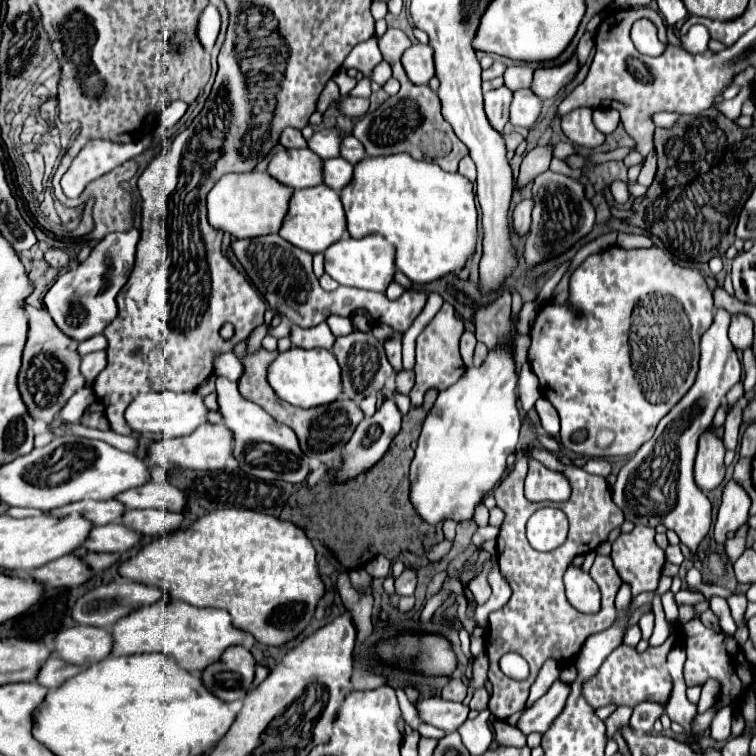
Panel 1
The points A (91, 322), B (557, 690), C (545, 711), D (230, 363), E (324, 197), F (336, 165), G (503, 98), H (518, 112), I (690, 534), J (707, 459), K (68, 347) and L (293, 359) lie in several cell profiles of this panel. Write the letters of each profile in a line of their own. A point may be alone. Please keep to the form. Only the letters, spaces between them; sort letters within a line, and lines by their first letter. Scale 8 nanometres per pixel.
A
B C
D
E
F
G
H
I
J
K
L

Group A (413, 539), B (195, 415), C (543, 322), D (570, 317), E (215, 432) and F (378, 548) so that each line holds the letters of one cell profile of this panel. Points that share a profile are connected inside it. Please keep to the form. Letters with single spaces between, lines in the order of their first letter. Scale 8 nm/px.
A F
B
C D
E

